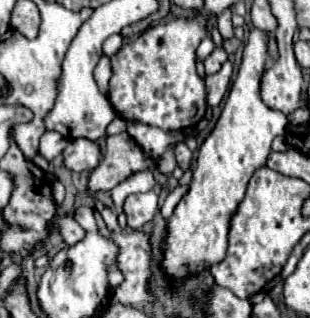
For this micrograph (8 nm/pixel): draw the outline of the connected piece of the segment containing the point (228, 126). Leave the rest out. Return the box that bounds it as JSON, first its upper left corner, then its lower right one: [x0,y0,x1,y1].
[163,28,287,280]

